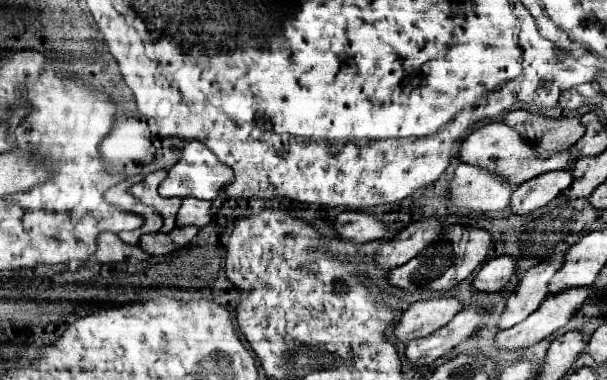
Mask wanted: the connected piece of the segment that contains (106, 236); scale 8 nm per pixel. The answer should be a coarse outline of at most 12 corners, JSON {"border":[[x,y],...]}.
{"border":[[118,234],[98,238],[94,258],[100,264],[120,264],[130,256],[130,244]]}

